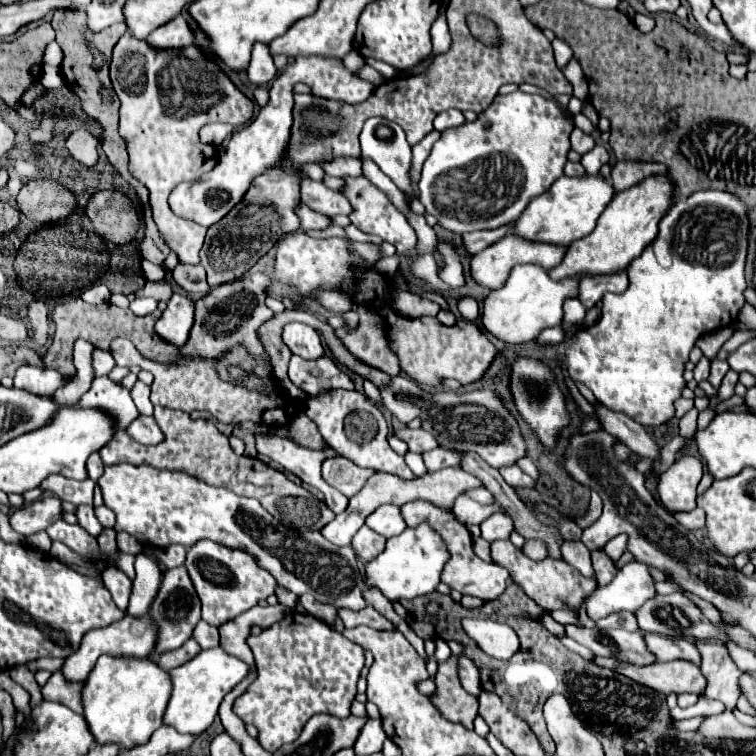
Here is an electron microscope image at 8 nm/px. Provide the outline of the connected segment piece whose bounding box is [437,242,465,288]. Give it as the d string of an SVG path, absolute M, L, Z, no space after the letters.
M437 244L443 260L445 260L445 268L439 272L439 278L449 284L451 288L461 288L465 284L463 280L463 266L461 266L461 256L457 252L453 252L449 246L445 244Z

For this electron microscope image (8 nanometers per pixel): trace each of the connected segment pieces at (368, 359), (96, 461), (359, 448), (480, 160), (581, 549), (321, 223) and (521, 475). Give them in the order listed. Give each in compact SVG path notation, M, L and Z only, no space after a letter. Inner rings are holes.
M353 304L353 310L361 316L359 326L353 332L347 332L345 328L335 326L337 338L363 364L371 368L379 368L389 376L400 374L397 356L389 350L387 338L385 338L387 336L385 320L371 310L364 312L364 309L367 310L363 306Z
M95 452L95 454L91 454L89 456L89 460L87 460L87 474L89 474L89 478L91 480L99 480L99 476L103 474L103 462L101 462L101 458L99 458L99 454Z
M331 390L325 398L323 396L309 398L305 402L303 412L309 418L313 418L313 422L319 426L319 432L325 438L325 442L331 448L335 448L341 456L347 456L349 460L353 460L357 466L365 466L375 472L397 474L399 478L415 478L415 474L405 464L403 456L395 454L387 444L389 428L387 428L385 416L365 394L355 390ZM361 414L365 414L365 418L361 418ZM373 424L377 430L373 430Z
M513 92L495 96L489 110L481 112L475 122L465 122L459 128L449 128L435 142L429 158L423 164L419 180L419 200L427 214L433 214L439 226L453 234L467 234L473 230L493 230L515 222L529 200L549 190L549 186L563 174L567 152L571 148L569 134L573 122L567 120L555 102L537 94Z
M565 540L561 546L561 554L563 560L577 568L584 576L594 575L591 553L580 540Z
M297 206L297 216L301 218L301 228L303 230L313 230L313 228L319 228L319 230L323 230L323 228L327 228L331 222L329 222L329 218L327 216L323 216L323 214L317 214L317 212L313 212L309 206Z
M507 466L507 468L499 468L501 476L505 478L505 482L513 488L529 488L529 490L537 490L537 484L531 476L527 476L519 466Z

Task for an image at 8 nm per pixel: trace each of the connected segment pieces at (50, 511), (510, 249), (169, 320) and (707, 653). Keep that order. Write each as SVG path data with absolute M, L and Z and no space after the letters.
M41 496L37 502L33 504L25 504L23 508L17 508L11 516L9 522L13 526L15 532L23 534L23 536L31 536L37 534L41 530L45 530L47 526L51 526L53 522L63 518L63 502L57 496Z
M507 234L505 238L501 238L499 242L491 244L489 248L485 248L483 252L479 252L471 258L471 278L479 286L485 286L489 290L497 290L497 288L503 286L503 282L507 280L507 274L513 266L517 266L517 264L537 264L537 266L545 266L545 270L551 270L563 260L563 256L565 256L565 248L561 248L561 246L527 242L527 240L523 240L515 234Z
M173 294L165 312L155 322L155 334L171 346L183 346L193 326L193 302L187 296Z
M709 642L709 644L697 644L697 648L701 652L701 672L705 674L707 680L703 698L713 698L719 702L737 700L739 698L737 680L741 672L731 660L725 644Z

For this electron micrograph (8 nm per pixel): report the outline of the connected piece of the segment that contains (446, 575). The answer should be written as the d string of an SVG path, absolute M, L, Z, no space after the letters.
M409 502L401 508L401 516L403 516L403 520L407 522L409 528L413 528L421 522L427 522L429 526L433 526L433 530L437 530L437 534L441 534L441 538L443 538L443 542L449 550L449 562L445 562L445 568L441 572L441 582L445 582L451 590L457 590L457 592L469 594L469 596L477 596L483 602L495 600L503 594L503 590L507 588L509 572L503 566L483 562L473 552L473 540L471 540L469 530L457 520L457 516L451 510L431 506L429 502Z

